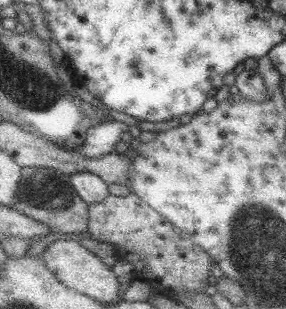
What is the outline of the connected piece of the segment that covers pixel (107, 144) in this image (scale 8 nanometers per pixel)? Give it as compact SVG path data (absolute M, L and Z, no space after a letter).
M98 122L88 128L86 138L80 147L75 148L84 158L98 158L108 152L113 152L114 145L120 141L122 134L128 136L128 128L122 122Z

